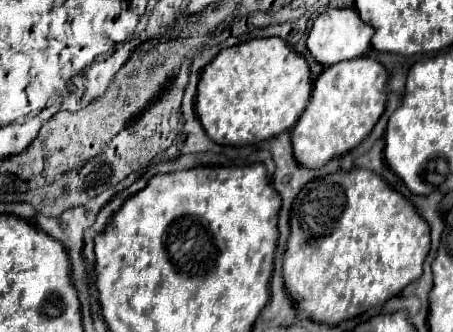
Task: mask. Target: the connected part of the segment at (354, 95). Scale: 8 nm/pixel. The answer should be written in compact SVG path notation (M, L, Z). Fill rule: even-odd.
M358 57L350 61L340 61L334 67L326 67L322 75L314 81L314 89L310 95L310 103L300 115L300 121L292 129L292 149L294 159L304 167L322 167L330 159L350 153L354 147L358 147L372 131L380 115L386 107L386 81L388 73L384 65L372 57Z

